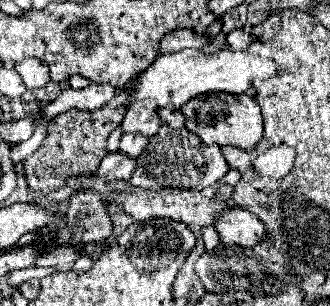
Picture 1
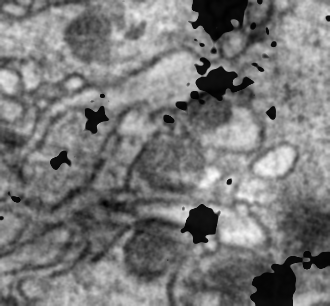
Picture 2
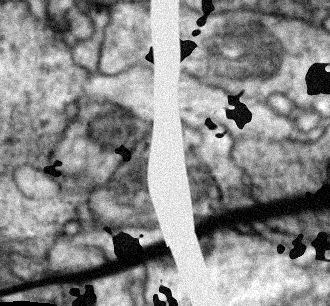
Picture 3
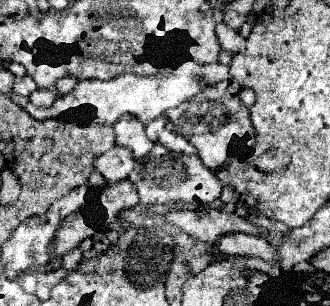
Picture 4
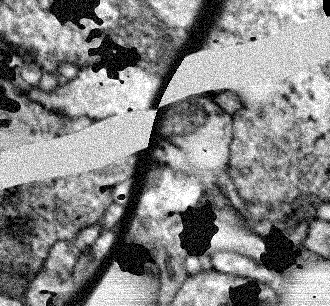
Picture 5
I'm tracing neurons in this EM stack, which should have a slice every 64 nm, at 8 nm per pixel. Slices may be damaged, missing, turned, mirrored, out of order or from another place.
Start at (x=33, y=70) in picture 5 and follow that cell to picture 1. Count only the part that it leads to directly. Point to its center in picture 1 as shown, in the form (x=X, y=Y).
(x=34, y=73)

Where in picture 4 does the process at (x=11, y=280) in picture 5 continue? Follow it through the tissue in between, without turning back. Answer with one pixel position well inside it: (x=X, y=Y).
(x=50, y=159)

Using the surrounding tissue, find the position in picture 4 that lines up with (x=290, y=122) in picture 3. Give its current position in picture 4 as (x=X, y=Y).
(x=60, y=101)

